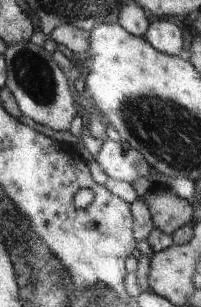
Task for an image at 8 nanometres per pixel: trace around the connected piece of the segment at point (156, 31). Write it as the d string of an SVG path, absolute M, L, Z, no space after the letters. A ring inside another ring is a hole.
M150 19L150 26L143 38L158 52L170 56L185 56L182 32L168 20Z

